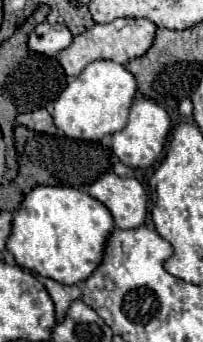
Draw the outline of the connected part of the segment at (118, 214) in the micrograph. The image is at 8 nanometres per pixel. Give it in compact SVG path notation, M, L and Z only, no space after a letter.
M116 173L102 175L88 193L104 203L120 229L136 229L144 225L148 211L148 195L140 181L118 177Z

